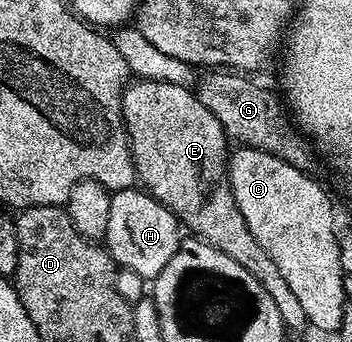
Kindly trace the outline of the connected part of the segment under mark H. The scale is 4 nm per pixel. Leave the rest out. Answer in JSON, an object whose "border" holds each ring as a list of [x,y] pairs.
{"border":[[[143,188],[115,191],[110,197],[110,216],[107,217],[102,239],[108,255],[117,267],[125,266],[146,280],[154,280],[170,264],[170,256],[178,252],[182,241],[182,223],[172,211]]]}

